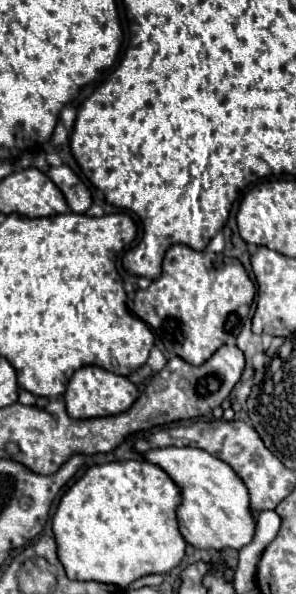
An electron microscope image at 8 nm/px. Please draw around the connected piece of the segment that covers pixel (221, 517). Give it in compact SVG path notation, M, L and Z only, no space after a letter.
M190 446L154 448L144 452L142 458L150 464L160 466L180 488L182 500L176 508L176 518L180 532L188 544L196 548L222 550L222 548L242 548L248 542L252 542L256 522L250 514L248 490L226 462L214 458L206 450Z

